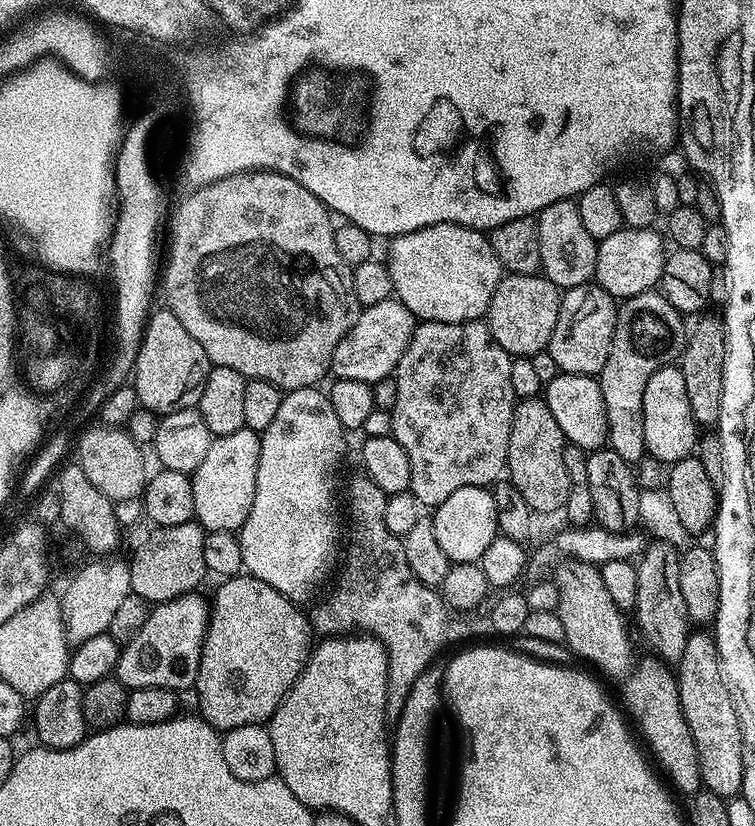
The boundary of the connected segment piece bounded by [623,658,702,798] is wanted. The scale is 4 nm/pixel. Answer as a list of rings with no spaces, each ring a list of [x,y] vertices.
[[[660,658],[644,660],[629,671],[624,684],[624,704],[628,707],[627,715],[636,719],[640,732],[646,743],[652,747],[656,760],[660,763],[659,771],[672,779],[671,787],[685,792],[688,798],[701,791],[700,767],[698,766],[698,750],[694,746],[694,738],[690,734],[690,726],[686,726],[686,718],[682,714],[680,701],[680,685],[667,663]]]

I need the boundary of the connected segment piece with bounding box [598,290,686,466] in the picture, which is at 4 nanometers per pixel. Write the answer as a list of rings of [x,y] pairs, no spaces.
[[[651,290],[625,299],[616,309],[616,325],[610,346],[610,358],[606,358],[606,366],[602,366],[602,370],[598,373],[598,379],[608,419],[607,447],[611,448],[614,454],[618,454],[618,458],[622,458],[633,466],[639,464],[640,459],[648,451],[646,426],[644,425],[646,382],[650,382],[650,378],[658,370],[675,365],[684,353],[686,339],[686,320],[685,324],[684,320],[685,317],[665,298],[663,291],[660,290]]]

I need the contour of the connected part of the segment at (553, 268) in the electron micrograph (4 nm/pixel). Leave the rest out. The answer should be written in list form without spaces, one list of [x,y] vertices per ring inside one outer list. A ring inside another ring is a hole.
[[[575,199],[559,200],[546,206],[539,212],[536,225],[542,274],[550,282],[554,282],[556,288],[567,290],[579,284],[589,283],[595,277],[598,241],[590,238],[589,232],[584,228]]]

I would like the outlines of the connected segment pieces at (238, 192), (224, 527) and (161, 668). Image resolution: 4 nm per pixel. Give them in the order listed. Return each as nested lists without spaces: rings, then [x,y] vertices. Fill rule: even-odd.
[[[249,170],[235,172],[234,175],[216,180],[213,184],[189,191],[184,207],[179,207],[178,213],[171,217],[170,222],[172,222],[172,249],[168,252],[168,265],[165,268],[163,265],[162,268],[163,303],[174,314],[174,318],[178,318],[182,326],[186,326],[187,332],[198,341],[198,346],[206,350],[209,361],[215,366],[230,366],[230,370],[238,370],[238,374],[242,374],[248,380],[270,382],[284,392],[319,385],[321,383],[319,380],[324,375],[326,377],[329,375],[334,350],[338,350],[338,342],[346,338],[350,326],[358,322],[362,311],[354,294],[352,268],[344,261],[342,254],[338,254],[338,246],[334,246],[336,229],[329,208],[294,178],[284,176],[281,172]]]
[[[246,427],[213,439],[210,450],[206,450],[206,458],[202,458],[202,466],[191,473],[195,519],[201,528],[208,532],[236,532],[244,525],[250,506],[254,506],[259,453],[259,435]]]
[[[187,592],[186,595],[168,600],[165,604],[155,605],[148,613],[146,626],[142,626],[142,630],[138,630],[138,634],[129,644],[123,645],[120,660],[116,663],[115,679],[129,690],[146,686],[158,686],[173,690],[191,689],[196,683],[209,615],[209,601],[203,600],[196,592]]]

